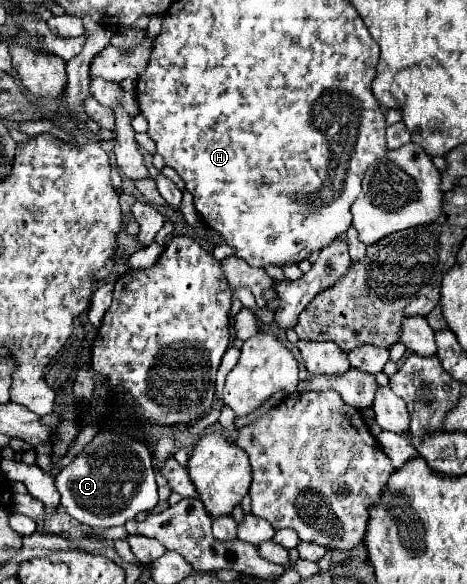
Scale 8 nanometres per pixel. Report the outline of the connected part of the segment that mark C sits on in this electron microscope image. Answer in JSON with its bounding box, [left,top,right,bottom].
[55,431,159,529]

